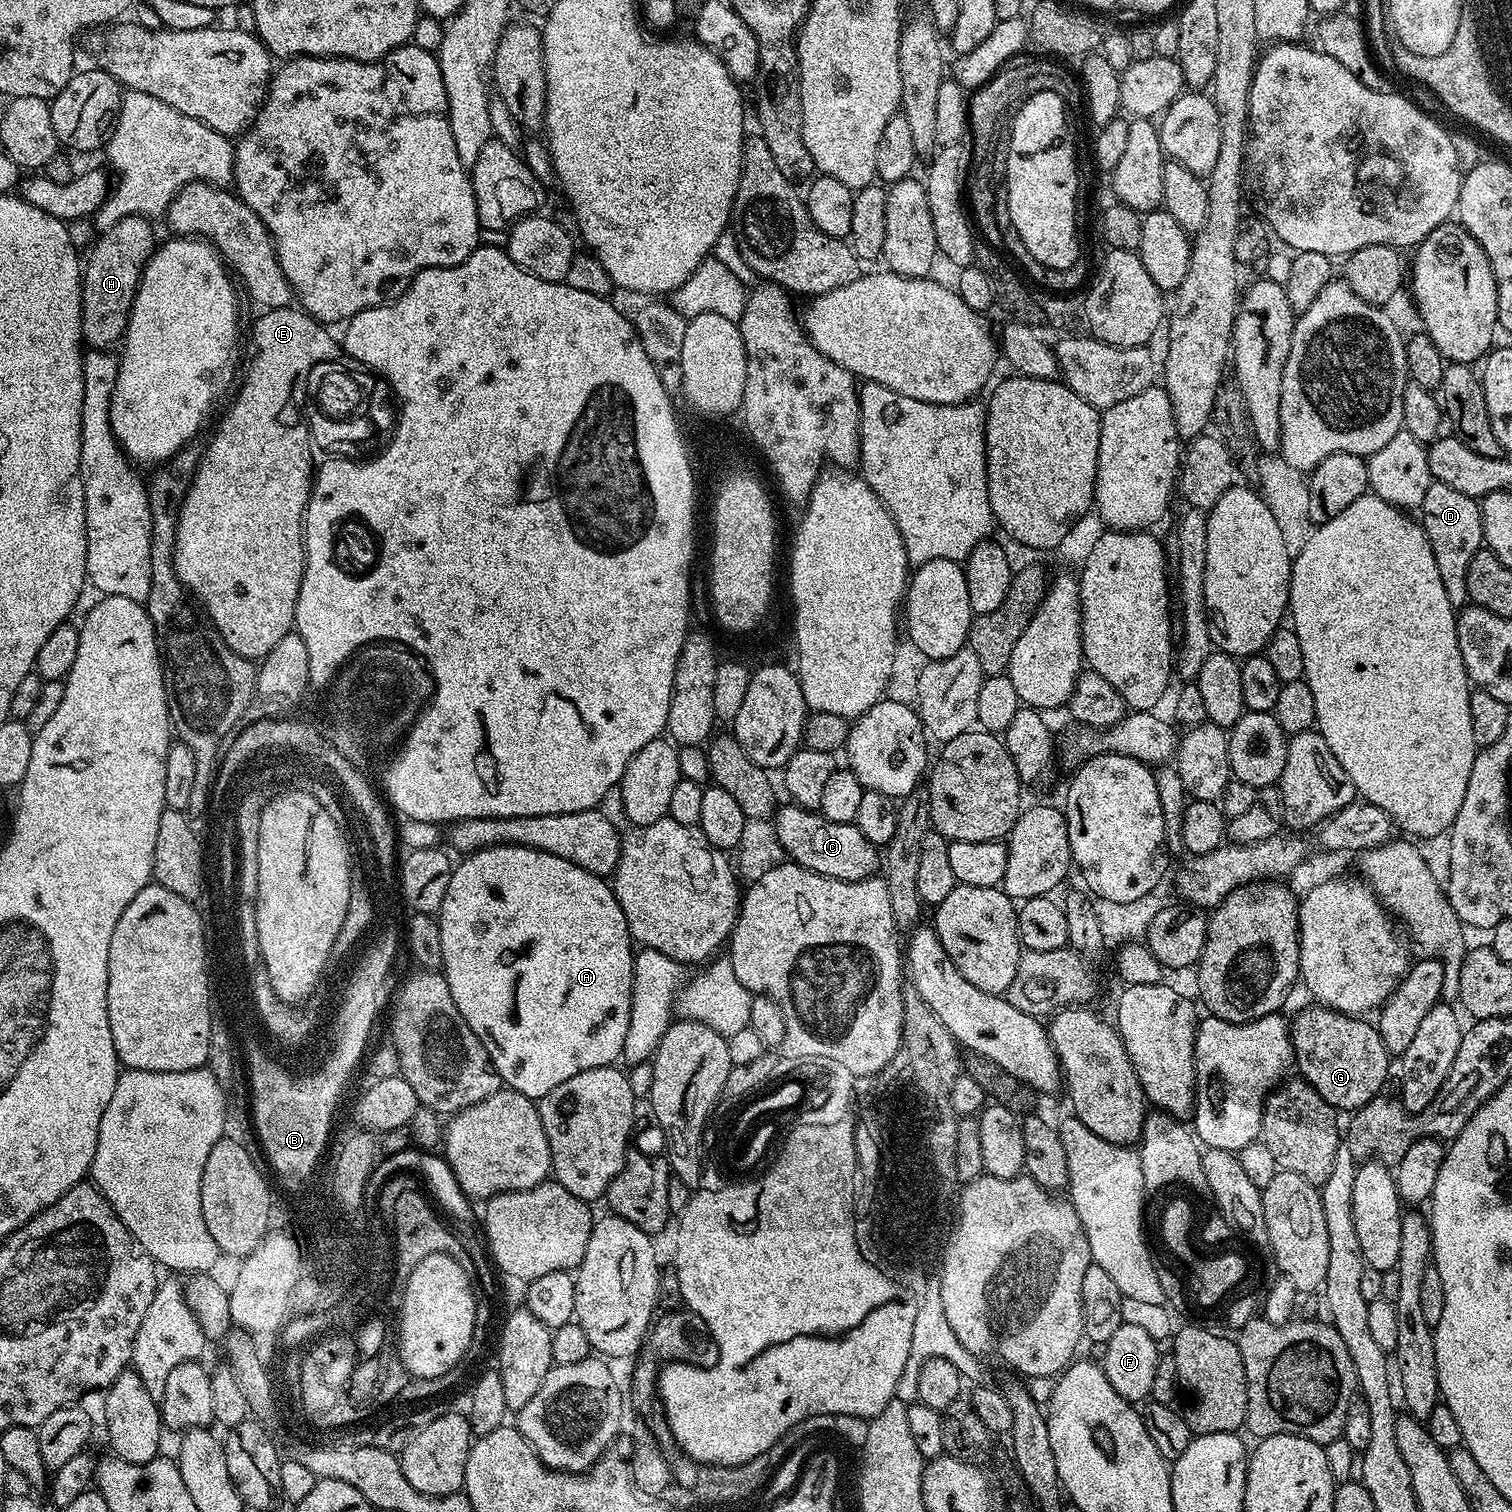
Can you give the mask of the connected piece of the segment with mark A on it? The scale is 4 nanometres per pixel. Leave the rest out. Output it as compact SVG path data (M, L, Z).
M495 844L489 848L479 848L476 852L467 853L461 860L464 861L461 864L459 861L452 869L450 886L446 886L446 898L442 898L438 913L444 959L442 975L450 986L450 994L462 1018L466 1018L466 1026L470 1026L470 1030L474 1030L482 1042L501 1081L511 1091L526 1094L539 1102L543 1096L550 1094L550 1090L574 1078L574 1074L582 1074L582 1070L615 1065L621 1059L626 1028L630 1021L634 941L628 933L626 914L622 914L622 906L612 891L611 883L603 876L582 870L582 866L574 866L574 862L566 862L566 858L558 858L558 854L517 844Z

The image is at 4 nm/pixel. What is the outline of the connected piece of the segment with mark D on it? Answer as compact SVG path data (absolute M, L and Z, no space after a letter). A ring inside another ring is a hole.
M1433 482L1430 490L1426 490L1426 498L1418 512L1421 514L1418 516L1419 523L1423 524L1430 542L1430 550L1434 550L1434 562L1438 566L1442 586L1446 586L1446 598L1450 598L1453 608L1463 609L1469 603L1466 570L1470 566L1470 558L1474 558L1474 554L1485 547L1477 497L1462 494L1462 490L1454 490L1454 486Z

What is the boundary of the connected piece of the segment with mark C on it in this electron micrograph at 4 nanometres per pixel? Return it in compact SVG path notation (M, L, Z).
M791 802L785 805L785 808L784 805L777 807L774 827L784 855L791 863L801 864L806 870L846 882L866 880L877 875L878 865L882 860L881 853L877 845L872 844L870 838L862 834L862 830L858 830L856 824L830 822L819 811L800 808Z

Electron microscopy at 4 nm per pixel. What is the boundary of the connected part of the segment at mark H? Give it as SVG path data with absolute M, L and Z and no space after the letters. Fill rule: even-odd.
M147 216L122 218L122 222L114 222L114 226L103 229L95 237L90 248L92 253L88 260L86 256L82 268L80 286L80 334L89 349L108 350L123 341L140 276L158 247L152 224L153 221Z

